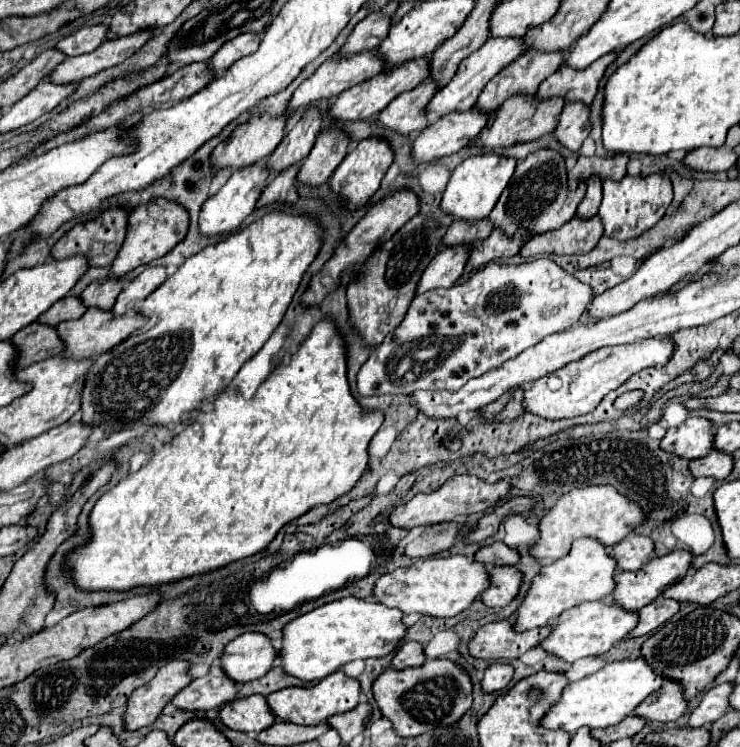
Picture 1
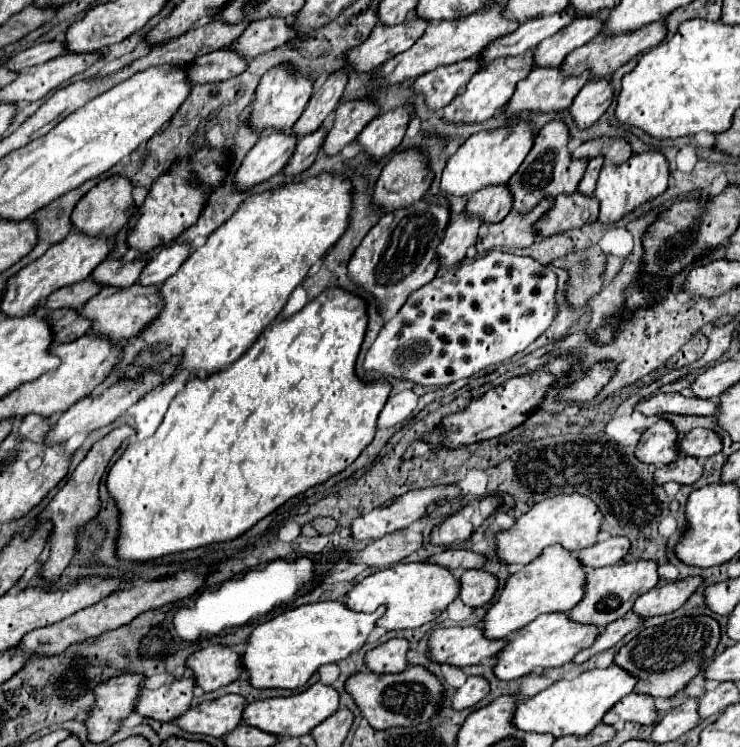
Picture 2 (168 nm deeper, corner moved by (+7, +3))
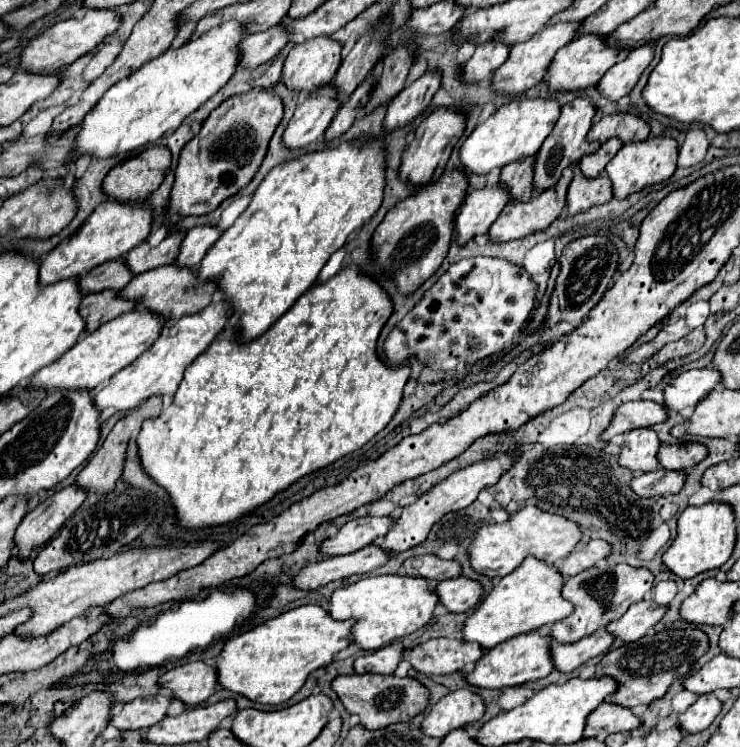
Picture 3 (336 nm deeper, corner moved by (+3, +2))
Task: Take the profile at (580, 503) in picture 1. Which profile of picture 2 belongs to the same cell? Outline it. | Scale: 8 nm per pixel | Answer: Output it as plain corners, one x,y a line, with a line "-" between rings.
568,494
568,496
546,498
534,504
526,514
518,516
512,528
496,532
496,556
506,566
510,564
524,566
532,562
546,546
552,546
552,544
560,544
568,552
578,552
596,542
600,524
602,524
600,510
586,496

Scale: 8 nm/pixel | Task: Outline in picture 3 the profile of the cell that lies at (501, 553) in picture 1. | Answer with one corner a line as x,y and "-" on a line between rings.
420,555
420,557
406,559
404,571
406,571
406,575
428,577
432,581
444,581
444,579
452,579
456,575
462,575
462,565
454,559
446,561
436,555

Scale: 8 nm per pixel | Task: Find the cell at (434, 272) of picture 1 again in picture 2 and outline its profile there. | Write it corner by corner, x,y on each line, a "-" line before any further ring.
464,212
458,214
446,226
446,236
438,246
440,264
442,266
458,264
466,256
466,250
476,242
480,226
482,226
482,220
478,216
470,216

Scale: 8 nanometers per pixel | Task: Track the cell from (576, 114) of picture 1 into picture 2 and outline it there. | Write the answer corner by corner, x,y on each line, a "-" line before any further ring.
592,78
592,82
580,90
570,106
572,120
578,124
578,128
588,128
608,110
612,100
614,86
610,86
610,78

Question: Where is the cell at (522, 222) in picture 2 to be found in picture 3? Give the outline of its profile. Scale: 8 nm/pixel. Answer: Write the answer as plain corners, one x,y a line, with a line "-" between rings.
568,167
564,169
560,181
552,187
552,189
546,189
544,193
532,197
528,203
508,203
500,217
490,225
488,229
488,237
490,237
490,243
502,243
502,241
514,241
514,239
520,239
520,237
528,237
528,235
534,235
538,231
544,231
548,229
548,225
562,215
562,209
566,205
566,189
574,177
574,167

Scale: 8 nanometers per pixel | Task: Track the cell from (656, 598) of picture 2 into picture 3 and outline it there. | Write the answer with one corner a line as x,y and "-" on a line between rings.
642,599
630,605
630,609
620,619
612,621
606,629
626,643
638,641
640,637
646,635
650,627
654,627
664,617
666,611
668,611
666,605
658,605
652,599

